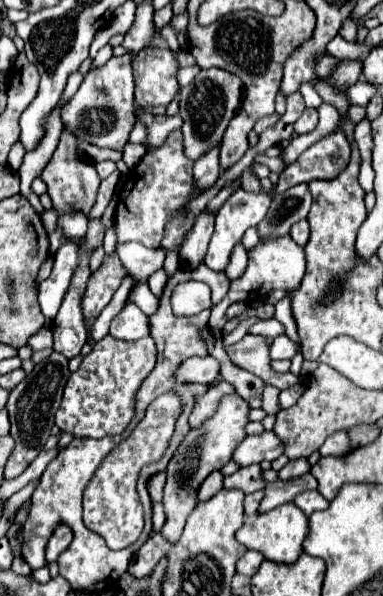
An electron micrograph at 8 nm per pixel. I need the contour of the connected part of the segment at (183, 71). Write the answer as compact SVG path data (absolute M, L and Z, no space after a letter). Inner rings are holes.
M180 67L178 69L178 83L180 83L180 87L186 87L196 77L198 71L200 71L198 67Z

